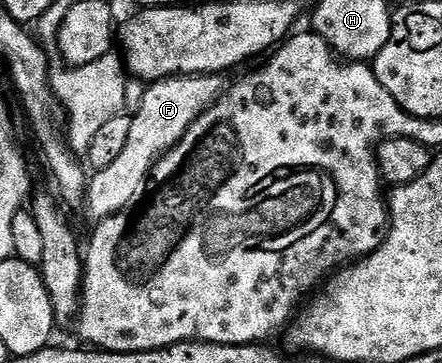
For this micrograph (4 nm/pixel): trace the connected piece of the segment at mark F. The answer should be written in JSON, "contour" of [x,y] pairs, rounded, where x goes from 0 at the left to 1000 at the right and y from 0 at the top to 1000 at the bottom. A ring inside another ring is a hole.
{"contour":[[[500,207],[491,209],[387,209],[382,220],[346,223],[328,245],[324,278],[299,320],[299,358],[290,366],[290,391],[281,402],[281,416],[271,421],[271,435],[262,435],[262,446],[253,446],[253,457],[244,457],[235,468],[213,474],[204,485],[204,521],[195,537],[190,565],[192,581],[204,581],[215,595],[215,609],[229,612],[249,595],[258,595],[267,584],[283,581],[296,562],[319,537],[330,499],[339,493],[342,468],[355,457],[357,438],[373,430],[378,419],[387,419],[407,391],[407,380],[416,380],[416,369],[434,347],[434,336],[443,336],[457,314],[462,314],[484,284],[502,267],[502,256],[511,251],[516,231]]]}

